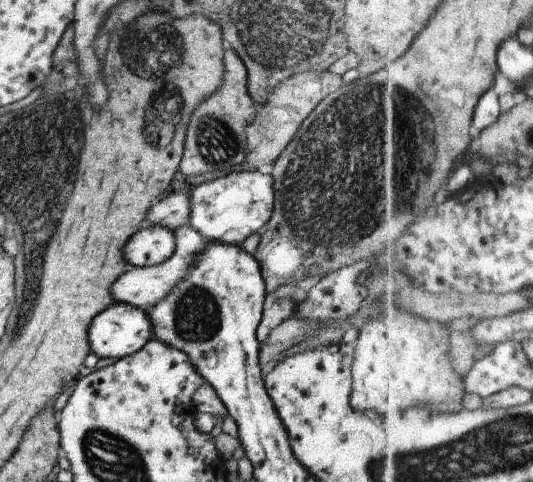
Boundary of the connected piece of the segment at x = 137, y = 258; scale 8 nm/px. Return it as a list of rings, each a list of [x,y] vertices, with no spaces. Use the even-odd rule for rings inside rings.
[[[151,225],[139,229],[123,247],[125,261],[143,267],[163,263],[176,250],[176,239],[172,230],[165,226]]]

